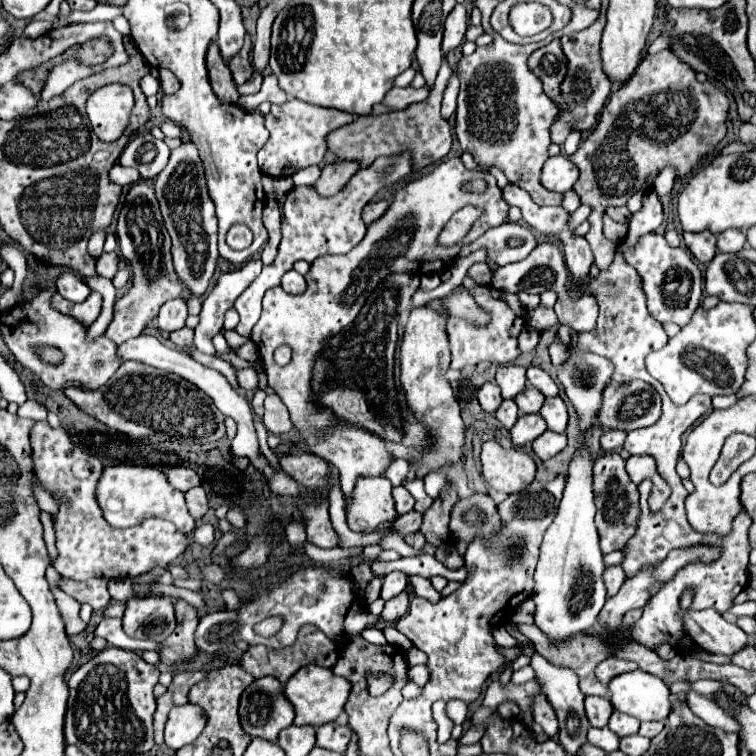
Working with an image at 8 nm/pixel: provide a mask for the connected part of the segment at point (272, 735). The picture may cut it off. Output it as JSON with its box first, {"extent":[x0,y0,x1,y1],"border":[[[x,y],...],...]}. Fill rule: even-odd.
{"extent":[239,676,295,742],"border":[[[265,676],[265,678],[257,678],[253,684],[249,684],[245,688],[245,692],[241,694],[241,706],[239,706],[239,716],[241,716],[241,726],[243,730],[251,736],[251,738],[265,738],[275,742],[279,732],[287,726],[293,724],[295,718],[295,710],[293,704],[285,698],[283,692],[283,684],[273,678],[273,676]]]}

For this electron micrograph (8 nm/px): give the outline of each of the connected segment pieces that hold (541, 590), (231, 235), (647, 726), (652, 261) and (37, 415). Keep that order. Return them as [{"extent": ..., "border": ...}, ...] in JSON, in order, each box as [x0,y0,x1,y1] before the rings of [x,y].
[{"extent":[533,448,603,644],"border":[[[583,448],[569,464],[569,476],[559,504],[557,516],[541,542],[541,556],[535,570],[533,602],[535,624],[555,644],[571,640],[575,634],[585,632],[597,624],[597,616],[603,608],[603,552],[599,548],[597,528],[593,524],[595,504],[591,490],[591,466],[593,456]]]},{"extent":[227,224,251,250],"border":[[[235,224],[227,232],[227,244],[235,250],[241,250],[250,246],[251,232],[249,232],[249,228],[245,228],[243,224]]]},{"extent":[639,722,663,738],"border":[[[643,722],[639,728],[639,734],[647,736],[647,738],[655,738],[657,732],[661,732],[661,730],[663,730],[663,722]]]},{"extent":[627,232,703,326],"border":[[[651,232],[637,242],[637,248],[629,248],[627,260],[633,268],[637,268],[637,272],[641,272],[643,290],[647,294],[647,306],[651,316],[663,324],[665,322],[675,322],[679,326],[689,324],[695,310],[699,308],[703,294],[701,272],[693,262],[691,254],[685,248],[671,248],[661,234]]]},{"extent":[17,399,47,421],"border":[[[28,399],[19,407],[17,415],[39,421],[47,419],[47,410],[45,405],[39,403],[36,399]]]}]

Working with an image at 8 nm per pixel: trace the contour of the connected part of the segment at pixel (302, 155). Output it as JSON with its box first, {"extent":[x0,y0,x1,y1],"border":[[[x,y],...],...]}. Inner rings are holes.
{"extent":[257,100,355,178],"border":[[[289,100],[285,104],[271,106],[269,114],[265,116],[265,126],[269,128],[271,136],[269,136],[269,142],[259,150],[259,156],[257,156],[261,172],[269,174],[273,178],[281,178],[281,176],[287,176],[287,172],[293,166],[295,166],[295,170],[299,170],[305,166],[319,164],[327,152],[325,136],[331,130],[335,130],[343,124],[349,124],[351,120],[355,120],[355,116],[337,112],[333,108],[321,108],[315,104],[307,104],[301,100]]]}

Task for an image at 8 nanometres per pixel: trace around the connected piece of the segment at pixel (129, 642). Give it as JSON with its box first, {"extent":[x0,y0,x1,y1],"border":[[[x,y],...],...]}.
{"extent":[95,618,162,652],"border":[[[103,618],[101,624],[97,626],[95,634],[105,638],[111,646],[117,646],[117,648],[123,648],[123,650],[133,650],[133,652],[143,652],[143,650],[159,651],[162,647],[159,642],[149,639],[135,640],[135,638],[127,636],[123,632],[121,618]]]}

